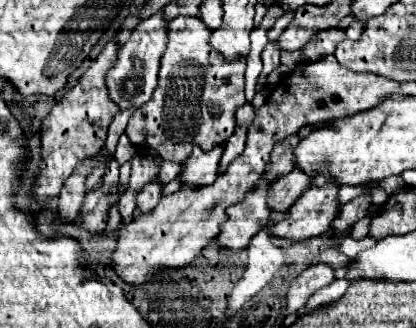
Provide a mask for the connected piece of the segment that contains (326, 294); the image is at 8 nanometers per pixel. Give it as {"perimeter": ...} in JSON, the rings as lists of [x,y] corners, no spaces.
{"perimeter":[[[343,278],[343,280],[333,280],[329,286],[317,290],[317,292],[309,298],[305,310],[317,310],[317,308],[321,308],[321,306],[333,304],[335,300],[339,300],[339,298],[345,294],[347,286],[349,286],[349,280],[345,280],[345,278]]]}

